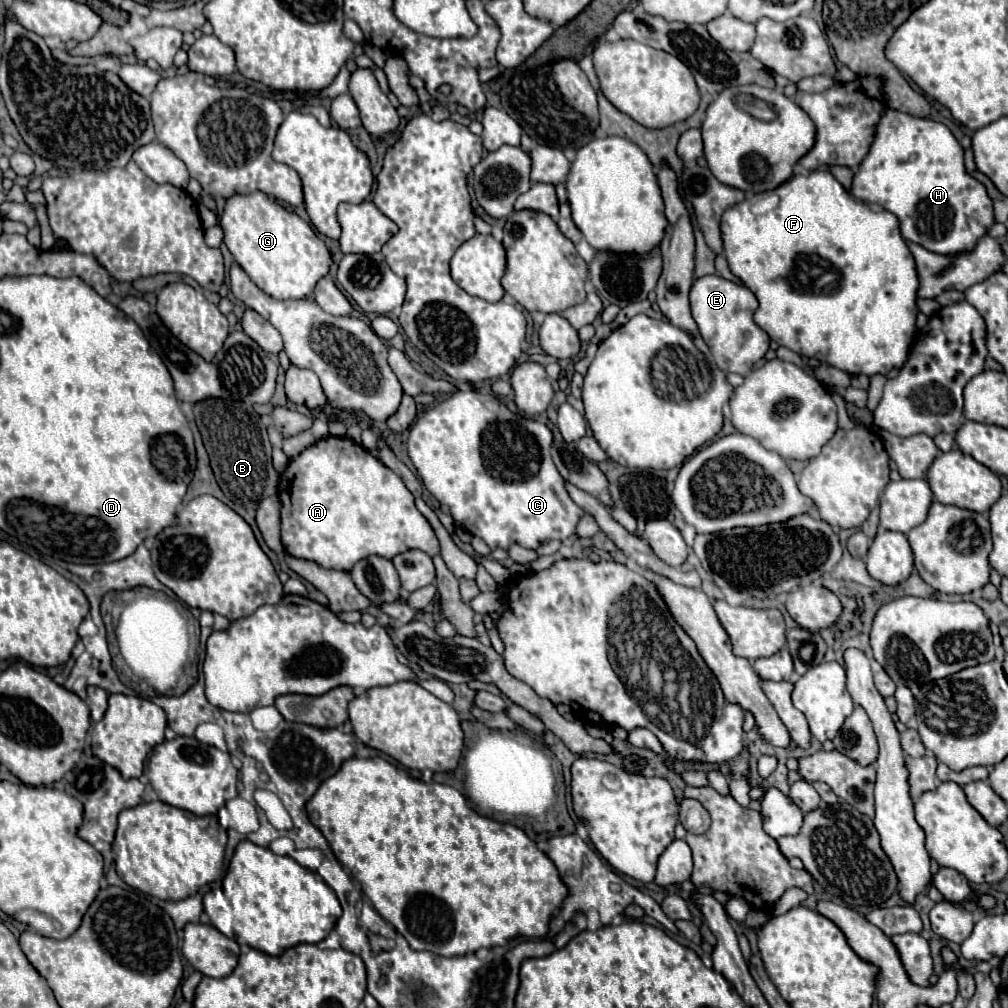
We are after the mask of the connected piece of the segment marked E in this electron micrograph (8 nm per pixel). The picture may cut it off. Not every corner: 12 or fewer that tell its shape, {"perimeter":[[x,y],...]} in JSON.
{"perimeter":[[719,275],[693,281],[689,303],[721,371],[747,375],[771,339],[759,303]]}

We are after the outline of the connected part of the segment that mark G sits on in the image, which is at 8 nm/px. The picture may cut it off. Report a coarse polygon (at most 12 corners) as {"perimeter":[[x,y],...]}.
{"perimeter":[[261,191],[227,197],[235,263],[275,299],[331,267],[313,227]]}

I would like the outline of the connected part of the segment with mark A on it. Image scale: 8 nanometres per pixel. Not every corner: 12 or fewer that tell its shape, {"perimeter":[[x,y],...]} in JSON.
{"perimeter":[[327,435],[279,479],[285,551],[351,571],[439,541],[401,477]]}

